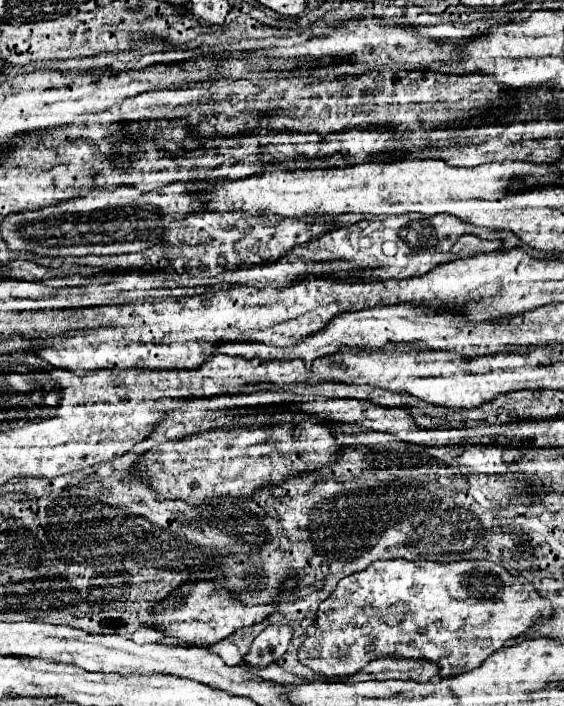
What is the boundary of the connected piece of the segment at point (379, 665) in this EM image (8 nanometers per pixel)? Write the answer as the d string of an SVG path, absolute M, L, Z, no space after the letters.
M382 656L372 660L354 676L346 678L348 682L362 682L362 680L414 680L414 682L428 682L432 680L440 668L436 662L428 660L412 660L412 658L396 658L396 656Z

